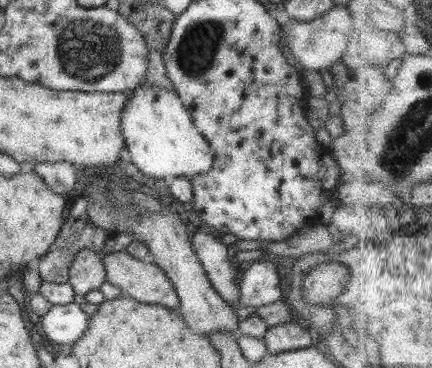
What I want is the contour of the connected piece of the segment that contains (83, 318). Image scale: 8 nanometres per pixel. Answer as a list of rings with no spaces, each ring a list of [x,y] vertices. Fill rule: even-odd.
[[[72,301],[70,304],[52,306],[40,318],[40,323],[48,339],[56,344],[72,346],[82,338],[84,330],[88,330],[88,318],[90,316],[80,305]]]

